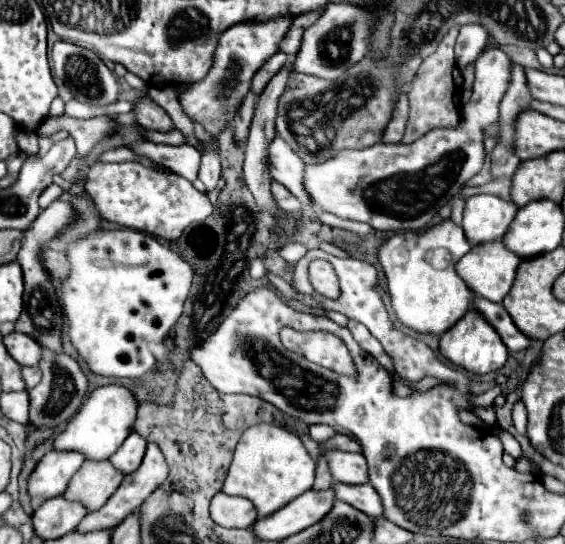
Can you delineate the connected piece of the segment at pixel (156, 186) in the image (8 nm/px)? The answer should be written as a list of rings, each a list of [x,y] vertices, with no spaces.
[[[138,162],[122,164],[94,164],[88,172],[86,192],[96,202],[100,214],[116,224],[136,228],[166,240],[178,240],[188,224],[204,220],[212,214],[212,204],[206,192],[200,192],[192,182],[178,174],[158,172]]]

